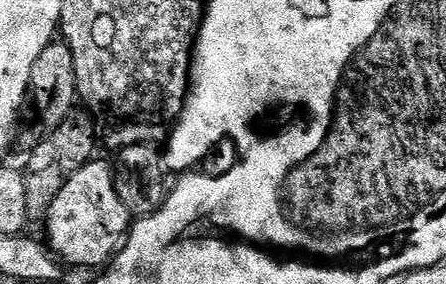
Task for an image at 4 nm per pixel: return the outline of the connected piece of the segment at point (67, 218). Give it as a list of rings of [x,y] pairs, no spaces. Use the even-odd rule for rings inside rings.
[[[91,160],[84,164],[84,168],[70,177],[68,184],[60,188],[60,196],[52,200],[44,219],[45,241],[67,267],[105,267],[130,233],[132,215],[124,206],[124,200],[120,200],[118,189],[114,186],[114,166],[98,161]]]

